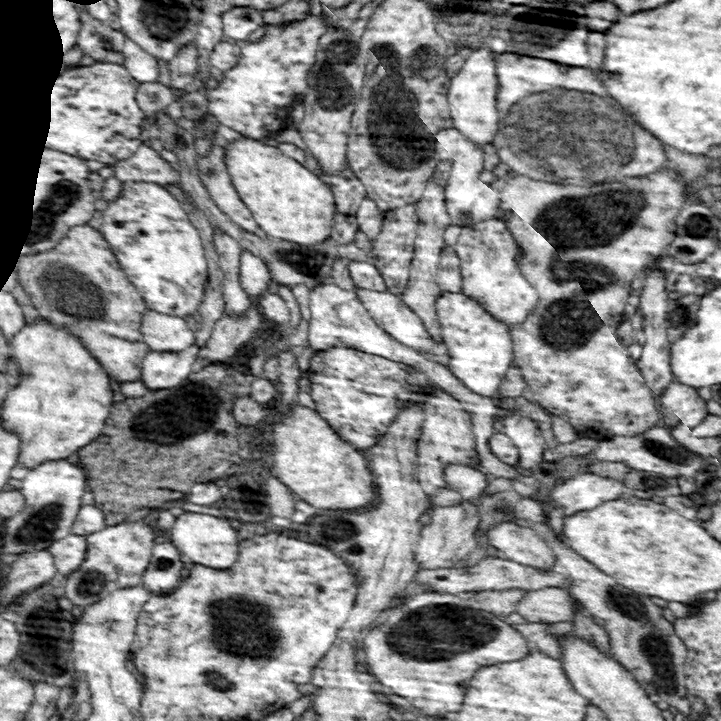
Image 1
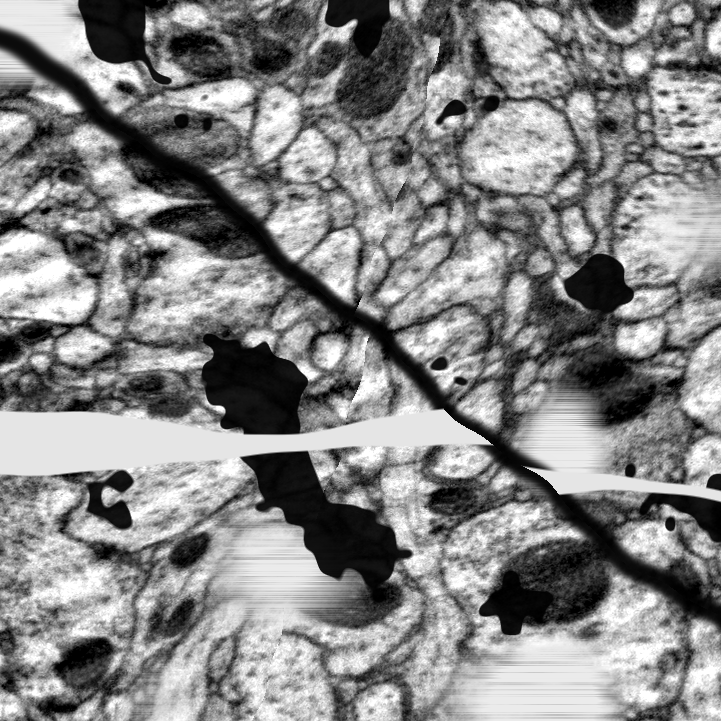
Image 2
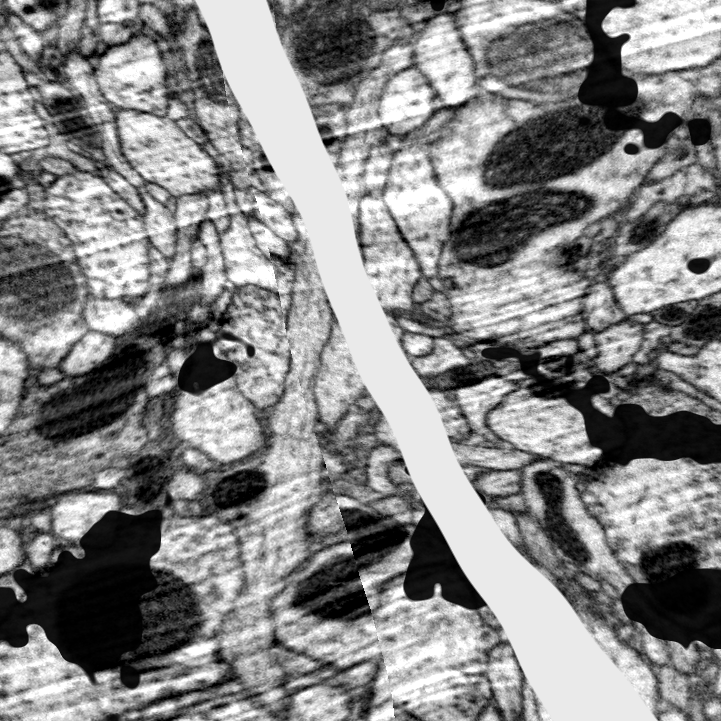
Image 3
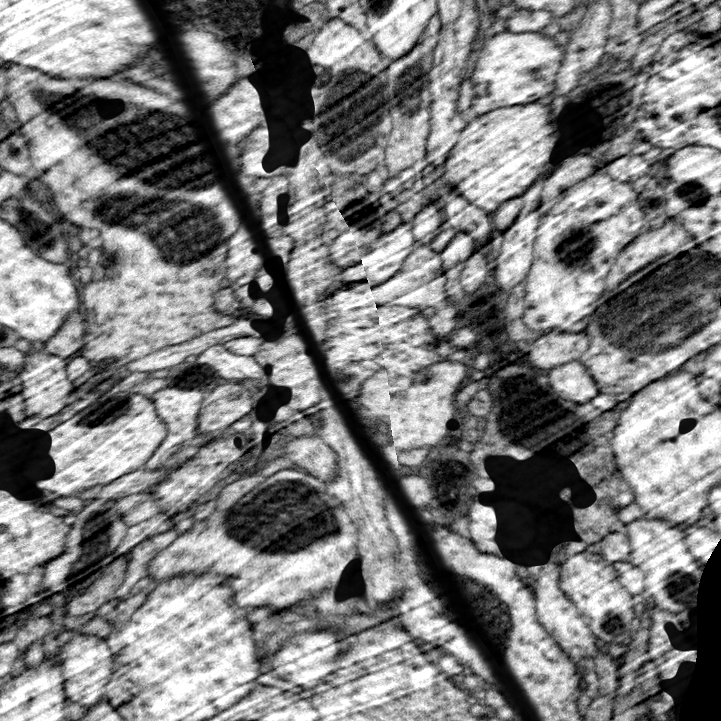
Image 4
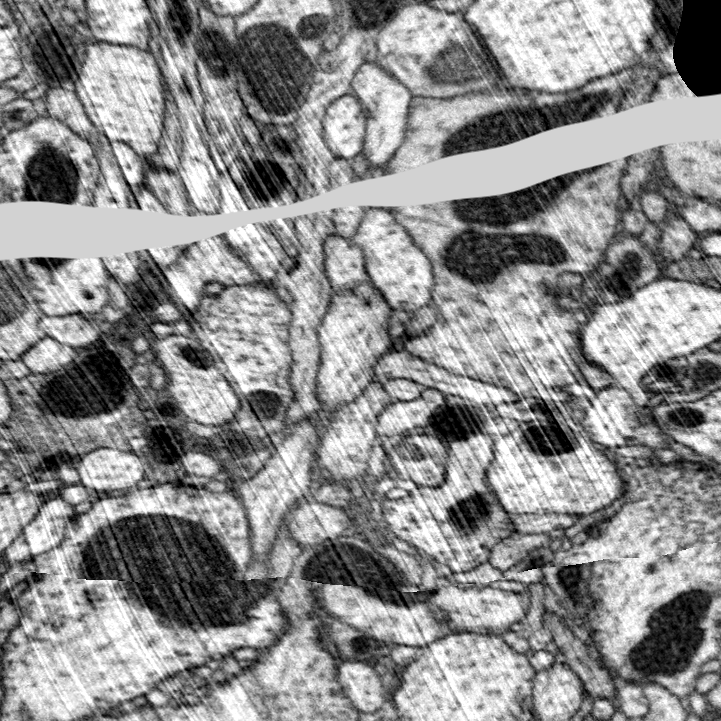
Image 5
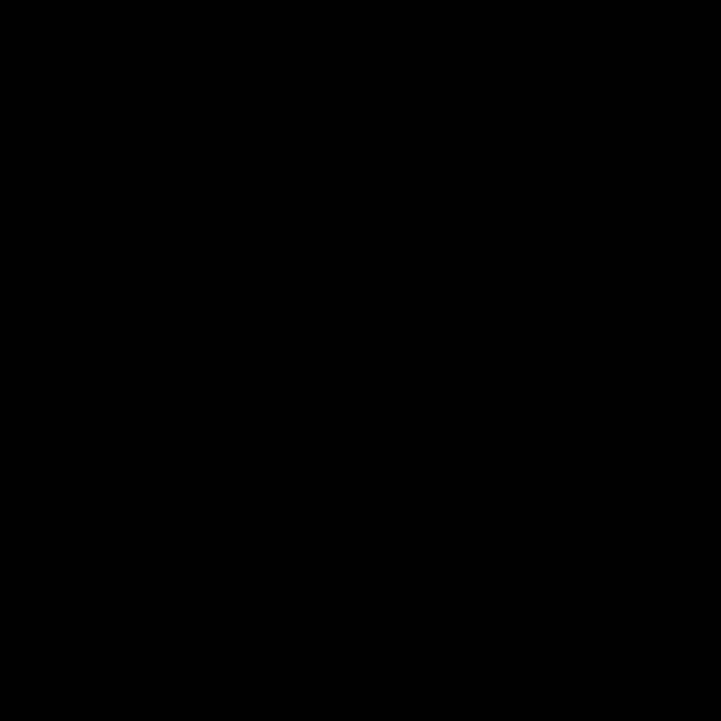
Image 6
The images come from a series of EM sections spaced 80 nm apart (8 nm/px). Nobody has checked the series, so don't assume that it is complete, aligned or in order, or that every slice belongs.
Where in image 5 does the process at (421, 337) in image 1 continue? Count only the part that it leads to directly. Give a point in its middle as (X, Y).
(265, 254)

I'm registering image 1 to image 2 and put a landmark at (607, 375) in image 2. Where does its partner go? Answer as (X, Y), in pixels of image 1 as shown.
(177, 402)

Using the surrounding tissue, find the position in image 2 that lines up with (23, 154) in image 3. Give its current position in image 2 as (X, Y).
(696, 156)

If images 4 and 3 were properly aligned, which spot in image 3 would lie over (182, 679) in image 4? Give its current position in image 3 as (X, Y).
(424, 670)

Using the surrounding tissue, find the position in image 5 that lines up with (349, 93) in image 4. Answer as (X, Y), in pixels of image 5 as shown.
(278, 45)

